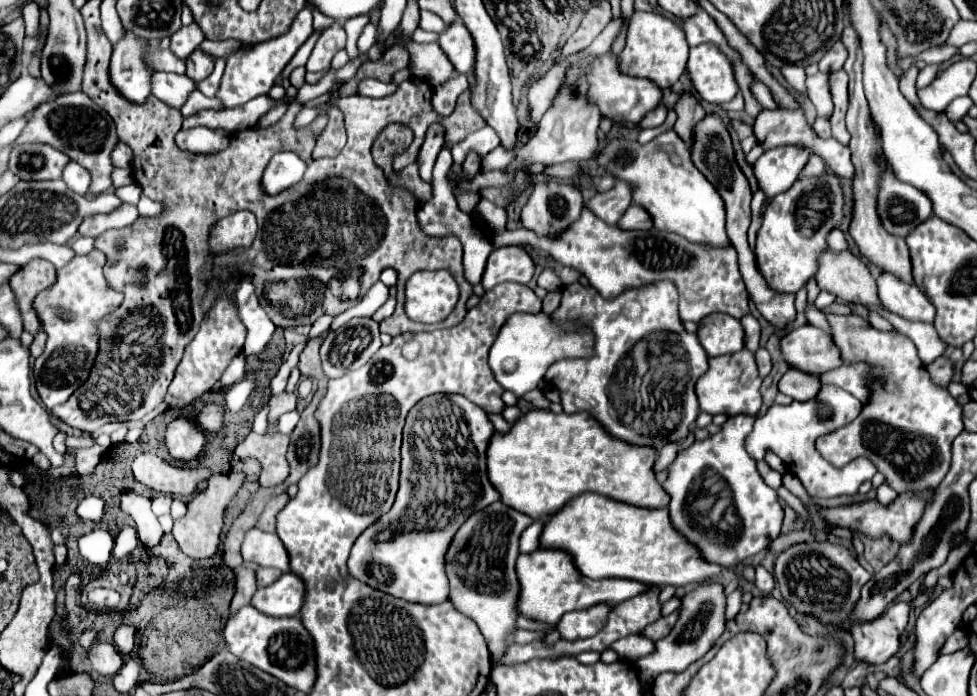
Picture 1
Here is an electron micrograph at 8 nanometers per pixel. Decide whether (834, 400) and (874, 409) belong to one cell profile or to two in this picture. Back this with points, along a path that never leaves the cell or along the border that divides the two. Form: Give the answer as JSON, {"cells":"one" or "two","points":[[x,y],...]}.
{"cells":"two","points":[[864,405],[853,422],[847,424],[847,426],[838,427],[837,431],[821,436],[816,441],[817,450],[821,453]]}

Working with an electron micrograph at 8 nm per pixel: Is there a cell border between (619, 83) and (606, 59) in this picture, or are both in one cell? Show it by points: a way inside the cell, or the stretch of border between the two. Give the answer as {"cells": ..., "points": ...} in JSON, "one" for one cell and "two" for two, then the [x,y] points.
{"cells":"one","points":[[606,73]]}

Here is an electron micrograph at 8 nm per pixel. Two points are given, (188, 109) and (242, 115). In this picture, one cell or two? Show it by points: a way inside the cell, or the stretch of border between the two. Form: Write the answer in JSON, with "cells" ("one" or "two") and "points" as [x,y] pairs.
{"cells":"two","points":[[193,116],[193,114],[197,114],[197,112],[201,112],[201,110],[213,109],[216,111],[221,111],[225,109]]}

